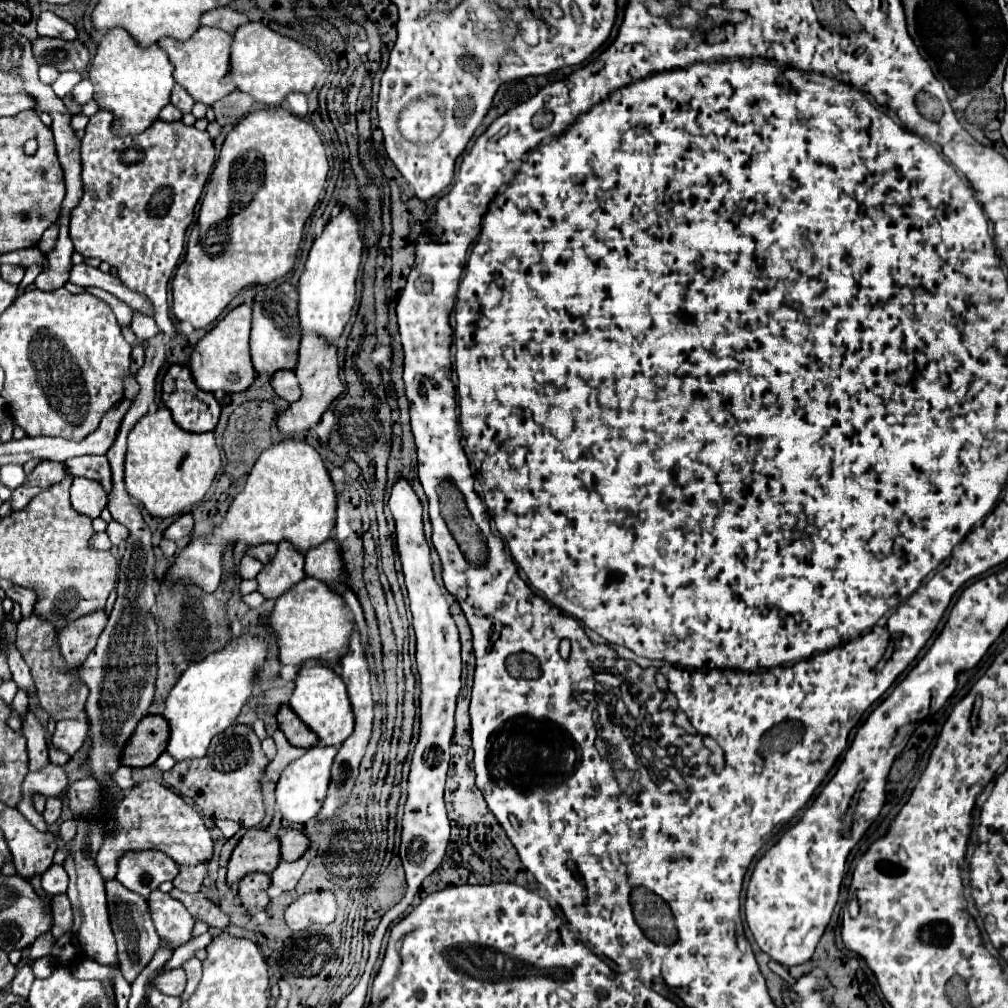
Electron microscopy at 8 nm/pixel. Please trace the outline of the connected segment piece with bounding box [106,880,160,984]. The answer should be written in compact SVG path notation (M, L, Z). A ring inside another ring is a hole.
M118 880L106 882L106 894L108 894L108 914L110 914L110 924L118 942L118 958L120 958L120 972L126 978L126 982L134 982L138 974L150 964L160 938L156 934L156 928L152 924L152 916L148 912L148 902L136 894L126 890Z

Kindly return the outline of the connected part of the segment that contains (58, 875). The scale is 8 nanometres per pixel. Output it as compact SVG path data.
M50 866L48 868L48 874L42 876L42 890L54 898L58 894L64 894L66 892L66 886L68 886L68 874L62 866Z

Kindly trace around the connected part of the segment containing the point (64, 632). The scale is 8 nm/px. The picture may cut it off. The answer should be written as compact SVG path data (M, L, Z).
M96 610L92 614L76 618L74 622L66 624L58 632L60 652L64 654L64 660L70 666L82 664L88 658L88 654L96 646L98 634L106 628L106 622L108 622L106 612L104 610Z

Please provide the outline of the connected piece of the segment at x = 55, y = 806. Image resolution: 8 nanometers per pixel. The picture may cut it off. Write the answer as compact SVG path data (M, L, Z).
M48 798L46 800L46 810L44 810L44 820L46 824L54 824L58 818L60 818L60 812L62 812L62 800L60 798Z

